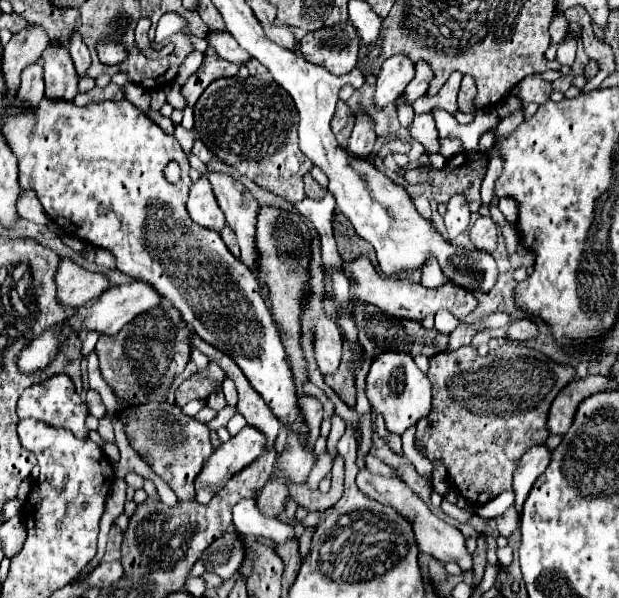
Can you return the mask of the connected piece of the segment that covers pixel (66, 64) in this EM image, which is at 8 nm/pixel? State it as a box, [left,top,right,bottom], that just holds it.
[42,43,78,99]

